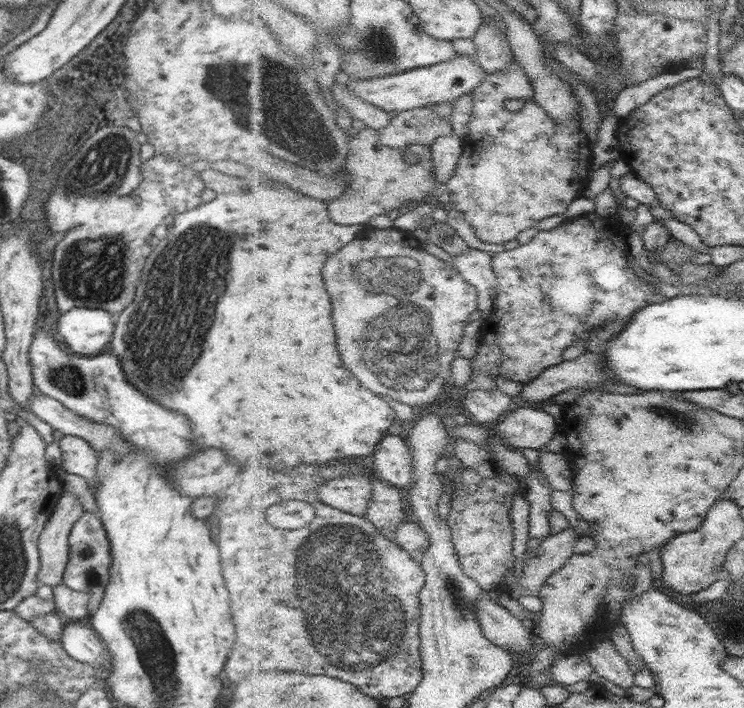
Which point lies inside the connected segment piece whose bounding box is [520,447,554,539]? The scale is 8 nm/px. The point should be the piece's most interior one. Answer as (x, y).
(539, 494)

